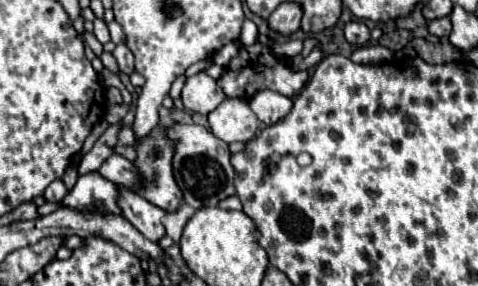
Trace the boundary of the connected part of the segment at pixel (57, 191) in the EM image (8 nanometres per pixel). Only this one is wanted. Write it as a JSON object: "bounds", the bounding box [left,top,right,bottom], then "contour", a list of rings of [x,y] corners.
{"bounds":[43,180,67,202],"contour":[[[55,180],[53,184],[49,184],[49,188],[45,190],[43,196],[47,202],[61,202],[65,198],[65,194],[67,194],[67,188],[65,188],[63,180]]]}

